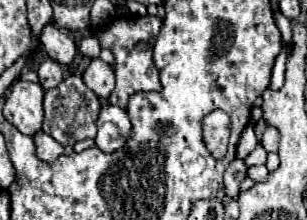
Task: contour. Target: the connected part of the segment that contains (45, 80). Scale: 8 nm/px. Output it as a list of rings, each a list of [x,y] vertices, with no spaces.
[[[47,58],[47,60],[41,60],[41,64],[39,64],[39,68],[37,68],[37,74],[39,74],[39,82],[41,82],[43,90],[55,88],[55,86],[63,80],[59,64],[53,62],[53,60],[49,60],[49,58]]]

